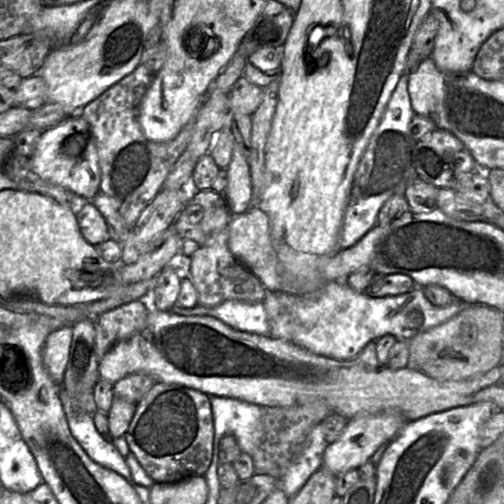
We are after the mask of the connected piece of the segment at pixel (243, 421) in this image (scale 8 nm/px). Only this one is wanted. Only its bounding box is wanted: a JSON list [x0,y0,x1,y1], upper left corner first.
[209,395,332,496]

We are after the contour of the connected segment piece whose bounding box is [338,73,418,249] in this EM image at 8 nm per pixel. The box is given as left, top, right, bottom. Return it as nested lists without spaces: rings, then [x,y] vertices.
[[[403,73],[359,160],[343,218],[339,249],[347,249],[360,240],[377,224],[383,204],[394,195],[404,195],[407,186],[418,178],[412,163],[416,142],[410,132],[410,123],[416,113],[411,106],[408,81],[408,74]]]

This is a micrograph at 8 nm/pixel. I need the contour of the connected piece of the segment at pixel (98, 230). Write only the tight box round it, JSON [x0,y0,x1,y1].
[76,201,110,246]

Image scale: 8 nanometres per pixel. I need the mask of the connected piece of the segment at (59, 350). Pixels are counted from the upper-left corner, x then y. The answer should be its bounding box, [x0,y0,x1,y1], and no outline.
[43,325,73,385]

